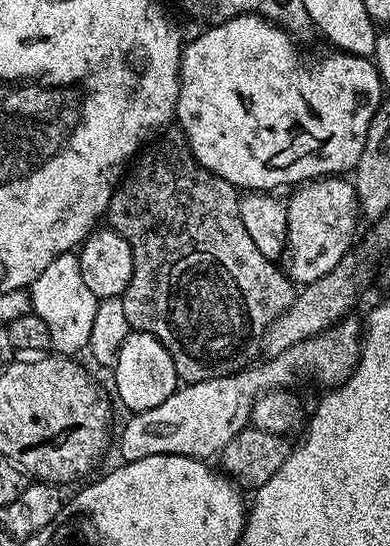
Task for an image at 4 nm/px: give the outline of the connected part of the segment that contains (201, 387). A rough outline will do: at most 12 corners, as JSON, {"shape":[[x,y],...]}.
{"shape":[[240,375],[177,386],[138,411],[130,464],[170,453],[207,460],[250,423]]}

